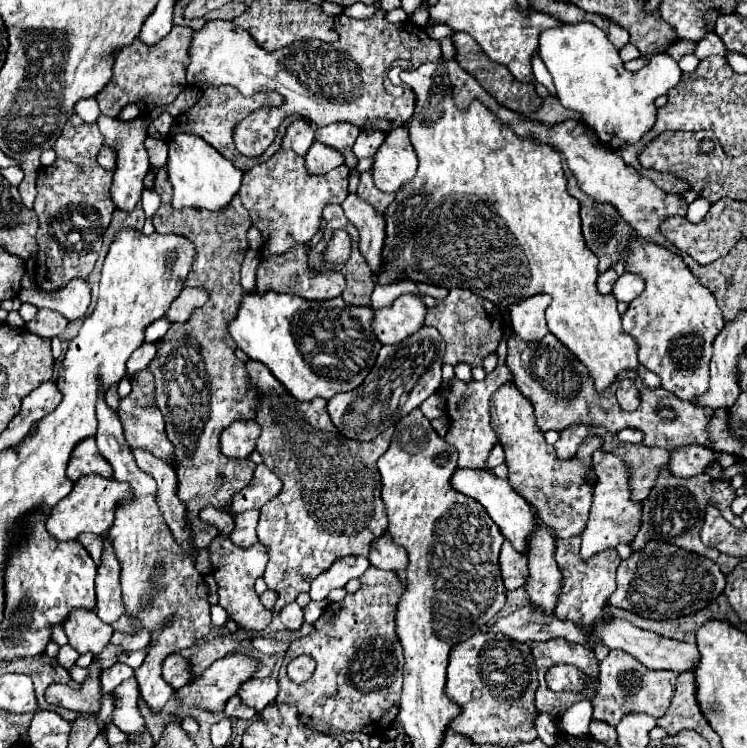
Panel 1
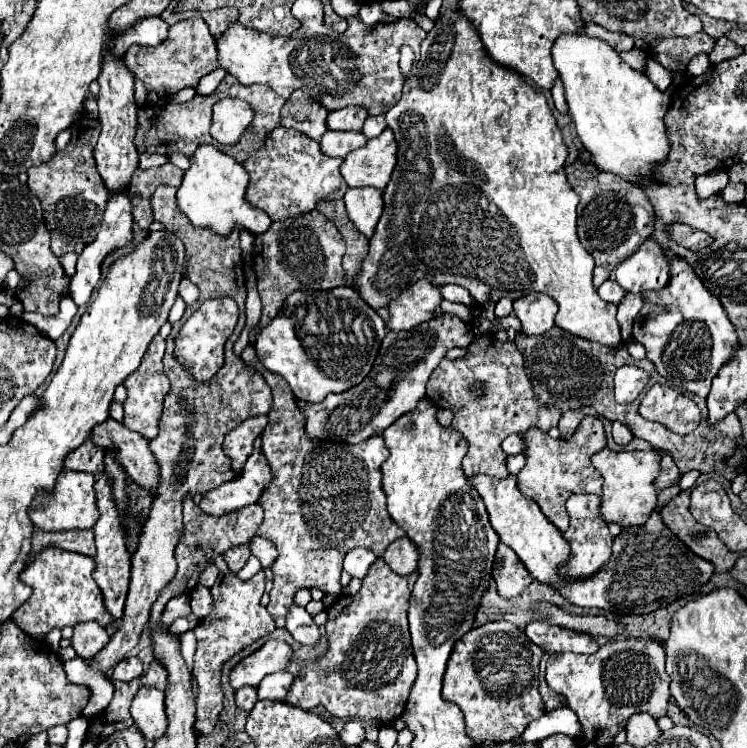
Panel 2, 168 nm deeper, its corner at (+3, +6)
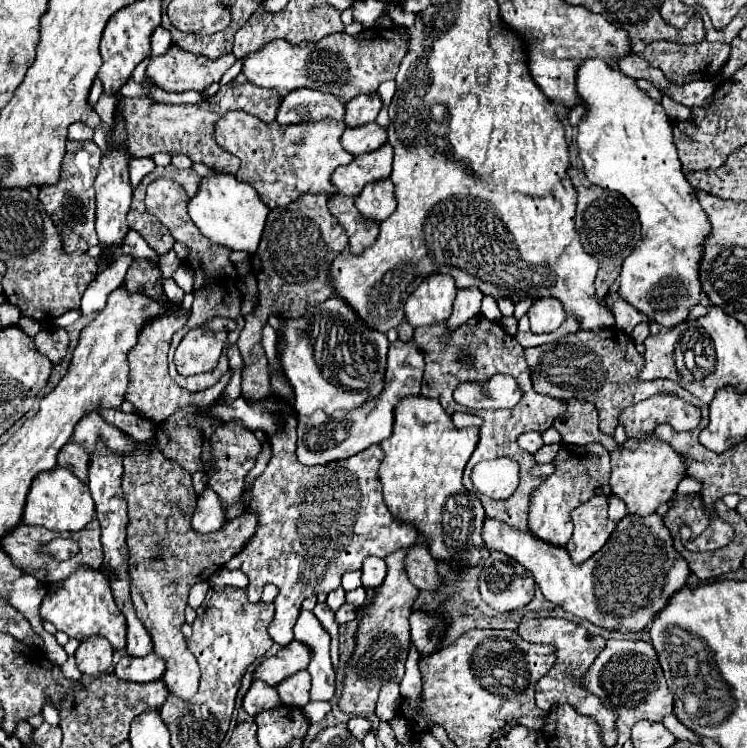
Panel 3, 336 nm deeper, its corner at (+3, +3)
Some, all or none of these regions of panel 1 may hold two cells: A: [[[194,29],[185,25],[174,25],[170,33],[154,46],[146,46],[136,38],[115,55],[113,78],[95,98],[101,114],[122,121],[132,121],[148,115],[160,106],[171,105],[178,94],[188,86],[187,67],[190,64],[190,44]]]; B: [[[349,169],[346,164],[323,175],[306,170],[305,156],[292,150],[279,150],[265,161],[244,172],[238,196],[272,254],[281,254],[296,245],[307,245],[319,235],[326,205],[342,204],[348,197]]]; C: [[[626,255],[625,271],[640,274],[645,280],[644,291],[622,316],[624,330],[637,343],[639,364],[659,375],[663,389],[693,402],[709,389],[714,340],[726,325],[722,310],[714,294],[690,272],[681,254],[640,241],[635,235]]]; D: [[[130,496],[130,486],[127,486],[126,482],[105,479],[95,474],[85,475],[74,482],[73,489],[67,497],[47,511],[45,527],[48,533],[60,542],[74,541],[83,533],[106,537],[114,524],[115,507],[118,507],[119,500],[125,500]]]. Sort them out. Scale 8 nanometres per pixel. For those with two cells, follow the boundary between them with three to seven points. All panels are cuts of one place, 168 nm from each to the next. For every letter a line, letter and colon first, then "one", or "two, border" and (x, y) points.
A: two, border (142, 115), (139, 108), (131, 102), (118, 113), (118, 117)
B: one
C: one
D: one

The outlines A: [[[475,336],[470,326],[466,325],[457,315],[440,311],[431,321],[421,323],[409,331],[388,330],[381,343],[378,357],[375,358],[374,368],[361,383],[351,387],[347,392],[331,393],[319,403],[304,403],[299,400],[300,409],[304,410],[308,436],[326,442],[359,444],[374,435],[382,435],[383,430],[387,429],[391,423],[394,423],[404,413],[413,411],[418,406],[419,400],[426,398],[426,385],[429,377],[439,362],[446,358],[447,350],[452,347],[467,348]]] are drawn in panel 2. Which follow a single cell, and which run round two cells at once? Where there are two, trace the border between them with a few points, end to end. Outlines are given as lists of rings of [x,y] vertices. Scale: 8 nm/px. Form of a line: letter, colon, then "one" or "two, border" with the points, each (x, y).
A: one

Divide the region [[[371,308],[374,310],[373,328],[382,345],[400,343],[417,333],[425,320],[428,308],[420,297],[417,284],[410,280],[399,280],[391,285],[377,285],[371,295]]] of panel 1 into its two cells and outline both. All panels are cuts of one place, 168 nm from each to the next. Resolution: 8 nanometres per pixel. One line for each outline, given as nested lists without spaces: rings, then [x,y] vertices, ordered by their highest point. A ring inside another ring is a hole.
[[[399,280],[396,283],[384,286],[375,284],[375,289],[371,295],[371,308],[377,310],[388,307],[399,295],[405,293],[419,294],[417,284],[410,280]]]
[[[405,293],[392,305],[374,310],[373,328],[380,343],[394,345],[417,333],[425,326],[428,308],[420,294]]]

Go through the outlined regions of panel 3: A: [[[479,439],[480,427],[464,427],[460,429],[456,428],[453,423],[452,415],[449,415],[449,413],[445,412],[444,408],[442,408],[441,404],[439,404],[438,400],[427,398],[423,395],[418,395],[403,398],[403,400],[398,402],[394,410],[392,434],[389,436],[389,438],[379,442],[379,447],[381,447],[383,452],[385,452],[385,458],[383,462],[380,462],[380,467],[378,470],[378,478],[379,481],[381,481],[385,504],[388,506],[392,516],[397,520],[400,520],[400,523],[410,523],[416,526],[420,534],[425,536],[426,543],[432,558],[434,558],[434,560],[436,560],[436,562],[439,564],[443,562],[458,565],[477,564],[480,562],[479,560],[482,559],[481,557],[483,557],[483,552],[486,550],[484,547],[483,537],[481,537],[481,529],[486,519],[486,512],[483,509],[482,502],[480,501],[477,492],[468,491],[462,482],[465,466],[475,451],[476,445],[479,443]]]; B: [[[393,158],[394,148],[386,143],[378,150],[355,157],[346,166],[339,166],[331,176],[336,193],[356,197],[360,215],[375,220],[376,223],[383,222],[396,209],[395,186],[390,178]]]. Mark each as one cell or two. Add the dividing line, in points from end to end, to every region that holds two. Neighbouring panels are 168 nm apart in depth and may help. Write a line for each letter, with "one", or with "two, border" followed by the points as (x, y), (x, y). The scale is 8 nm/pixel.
A: one
B: two, border (389, 177), (369, 182), (355, 196)

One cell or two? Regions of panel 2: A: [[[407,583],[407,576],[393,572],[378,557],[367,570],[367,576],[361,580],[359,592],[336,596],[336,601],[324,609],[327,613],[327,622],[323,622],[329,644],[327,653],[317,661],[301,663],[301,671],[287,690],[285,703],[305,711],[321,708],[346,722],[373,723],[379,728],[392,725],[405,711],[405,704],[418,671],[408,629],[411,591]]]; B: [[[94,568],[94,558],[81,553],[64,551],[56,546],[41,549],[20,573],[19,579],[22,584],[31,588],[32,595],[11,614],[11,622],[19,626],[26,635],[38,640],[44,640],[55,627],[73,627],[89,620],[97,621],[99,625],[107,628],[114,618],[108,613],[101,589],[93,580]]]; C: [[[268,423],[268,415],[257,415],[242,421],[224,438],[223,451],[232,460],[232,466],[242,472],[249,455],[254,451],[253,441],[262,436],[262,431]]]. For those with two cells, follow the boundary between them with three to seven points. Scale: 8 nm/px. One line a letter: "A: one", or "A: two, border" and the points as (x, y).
A: one
B: one
C: one

